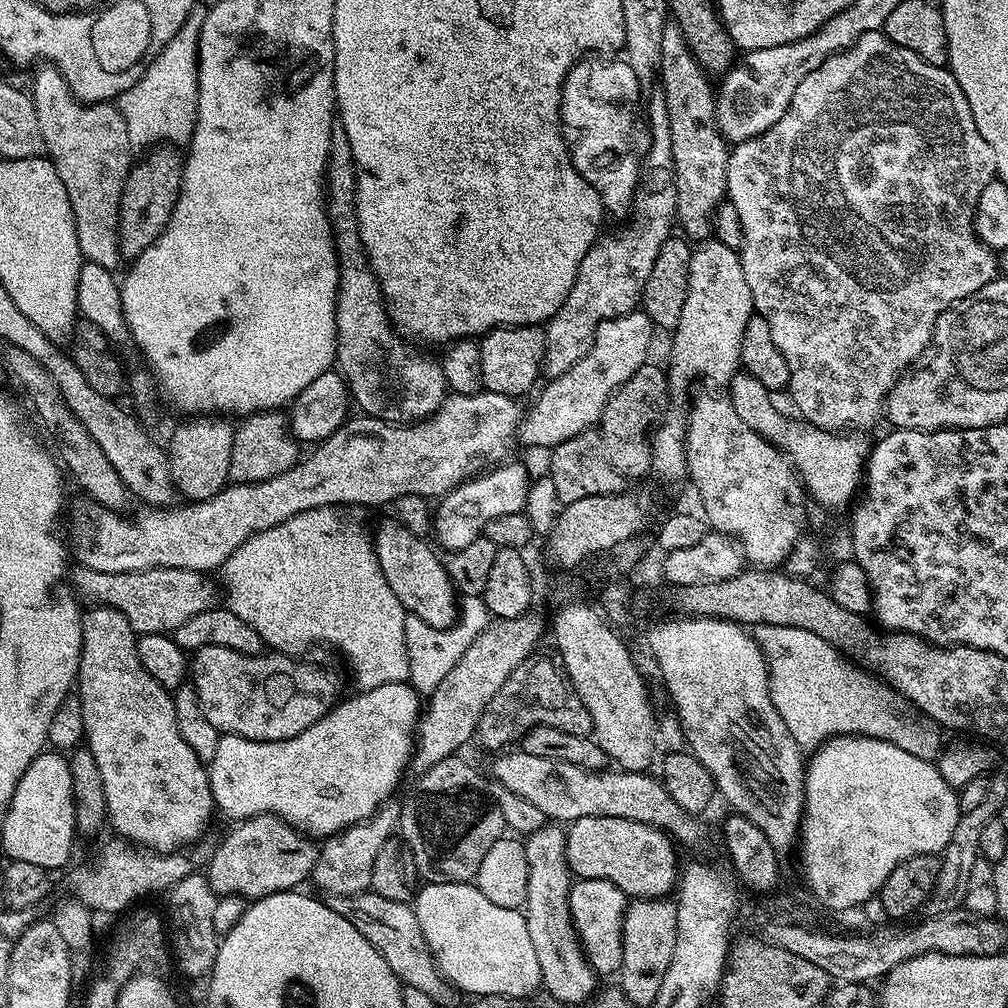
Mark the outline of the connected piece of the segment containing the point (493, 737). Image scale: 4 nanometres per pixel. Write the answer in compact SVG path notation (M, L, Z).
M533 654L506 678L506 682L494 694L486 710L476 723L476 736L488 748L512 746L534 726L554 726L566 730L566 734L588 736L592 730L592 719L574 686L568 680L568 673L555 659Z

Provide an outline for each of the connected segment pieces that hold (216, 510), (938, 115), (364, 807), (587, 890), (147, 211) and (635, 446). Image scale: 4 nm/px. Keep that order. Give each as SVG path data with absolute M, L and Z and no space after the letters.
M483 391L476 392L472 396L470 394L458 394L452 392L445 395L444 401L440 404L440 409L434 414L430 414L425 420L417 420L411 424L402 424L399 422L389 422L379 420L377 416L366 416L363 414L353 415L351 418L344 421L344 427L339 428L333 436L319 441L311 449L312 456L305 455L298 463L290 470L286 470L282 474L278 474L274 478L266 478L262 482L254 482L253 484L234 484L229 483L217 496L209 500L198 500L195 502L185 503L185 508L176 508L177 506L144 506L127 520L124 514L119 511L104 508L102 505L95 502L82 505L81 508L76 508L72 512L72 540L70 536L70 548L81 565L90 570L102 570L106 574L118 574L119 572L141 572L142 570L150 570L151 568L185 568L186 570L194 570L205 574L212 574L212 571L223 569L225 562L230 558L230 554L234 554L234 550L238 550L238 546L242 546L242 542L246 542L249 537L268 530L270 526L276 526L282 522L286 522L290 518L294 518L294 514L302 514L306 510L314 510L315 508L330 508L333 506L344 506L340 504L361 504L364 508L372 508L375 504L391 505L402 494L418 494L429 498L441 498L447 495L448 492L454 490L465 480L473 475L472 467L476 466L478 470L485 466L495 465L497 462L503 461L504 456L512 448L512 443L515 445L518 440L520 431L520 422L522 419L521 401L514 396L506 394L498 394L497 392Z
M883 31L862 34L854 46L827 56L818 70L810 70L810 74L798 82L798 90L794 90L794 98L790 98L786 114L782 114L770 130L743 140L729 151L726 196L734 210L738 210L738 219L742 221L744 241L738 251L746 274L746 286L750 286L755 315L764 316L766 322L770 322L774 346L782 350L786 366L790 366L786 392L792 395L797 410L801 412L797 413L807 423L827 432L874 427L885 415L892 387L926 350L936 318L962 298L982 290L982 286L996 279L997 253L981 242L974 226L978 198L982 198L982 190L986 190L995 176L994 150L990 150L990 142L978 134L970 102L966 102L966 94L962 94L962 86L958 86L952 73L947 67L918 58L914 50L898 46Z
M408 682L365 688L355 694L357 696L352 696L349 700L347 698L341 699L335 708L331 708L322 718L318 718L318 722L314 722L314 726L306 726L306 730L302 730L302 734L298 734L294 738L286 738L285 740L251 740L250 738L242 738L231 734L221 735L218 750L214 750L214 758L207 765L208 781L210 782L210 790L212 791L216 808L219 811L224 811L229 816L229 821L232 822L248 820L251 816L277 816L280 820L287 822L290 827L297 828L299 832L303 832L312 838L335 836L337 832L342 832L344 829L362 822L367 816L372 816L376 813L381 804L391 797L388 795L399 786L400 779L404 776L404 768L406 772L409 767L414 751L416 721L420 719L422 711L422 700Z
M602 878L577 879L569 892L570 914L589 966L601 977L619 973L624 941L624 892Z
M156 146L145 151L144 156L128 169L120 203L120 255L135 258L168 229L170 214L180 197L180 183L184 173L181 153L172 146Z
M655 362L634 370L634 374L630 374L630 378L626 378L626 382L616 388L606 402L606 410L598 425L604 453L606 458L610 458L610 466L614 466L614 470L618 470L625 478L649 475L652 467L652 439L656 437L669 407L668 374Z

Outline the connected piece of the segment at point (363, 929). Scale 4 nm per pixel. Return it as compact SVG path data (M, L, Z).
M369 890L367 892L359 892L356 895L328 896L326 902L331 906L332 910L342 914L347 921L351 922L362 936L378 950L390 970L393 970L395 976L400 980L401 985L422 991L427 997L431 998L433 1005L439 1007L440 1005L448 1006L453 1002L456 990L437 970L429 952L429 947L426 946L425 935L422 934L422 928L418 923L417 911L413 911L410 908L412 906L407 901L394 902L393 899L383 898L382 895Z

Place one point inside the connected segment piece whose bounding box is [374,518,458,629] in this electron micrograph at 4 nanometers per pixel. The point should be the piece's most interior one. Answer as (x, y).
(420, 579)

